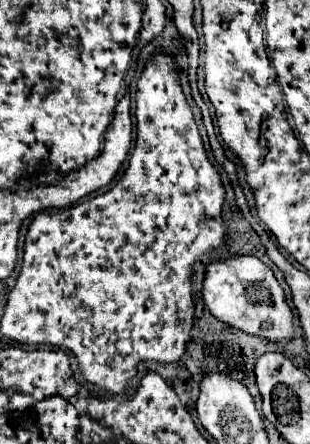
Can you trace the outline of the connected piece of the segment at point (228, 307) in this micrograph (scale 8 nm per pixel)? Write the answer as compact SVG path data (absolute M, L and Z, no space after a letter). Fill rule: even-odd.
M240 255L226 261L210 263L206 267L202 295L210 313L234 329L262 337L280 347L288 345L288 341L294 339L294 313L286 303L284 289L276 281L274 273L256 257Z

